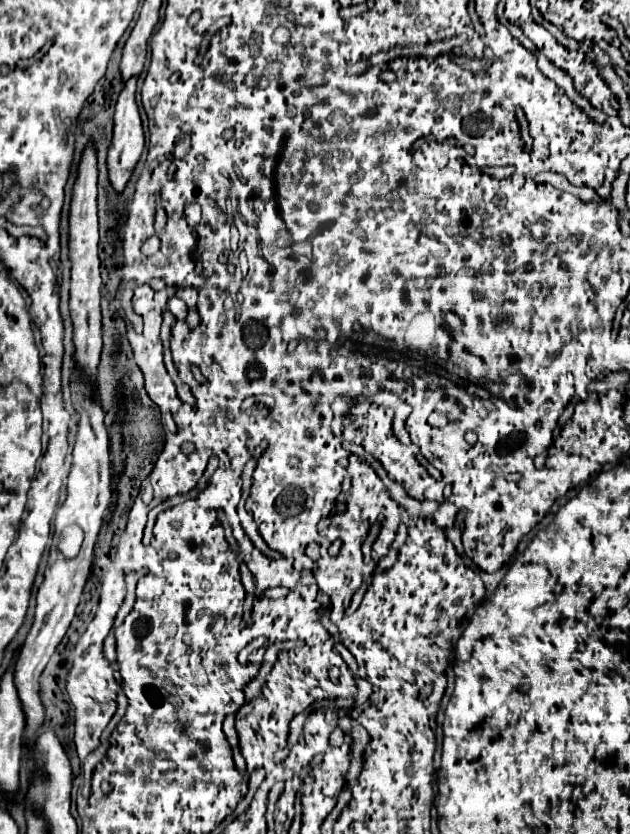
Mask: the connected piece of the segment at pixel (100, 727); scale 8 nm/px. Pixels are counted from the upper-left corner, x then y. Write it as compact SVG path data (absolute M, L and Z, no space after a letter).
M98 607L96 615L98 615L98 619L92 619L86 633L76 643L74 665L70 669L68 685L66 685L70 703L74 705L74 711L76 711L74 743L76 743L77 755L82 763L90 753L94 753L100 747L100 735L108 727L110 719L116 713L116 705L118 705L116 697L123 687L122 683L120 684L114 679L114 675L112 675L114 669L102 653L102 641L110 631L110 611L102 611L102 607Z

